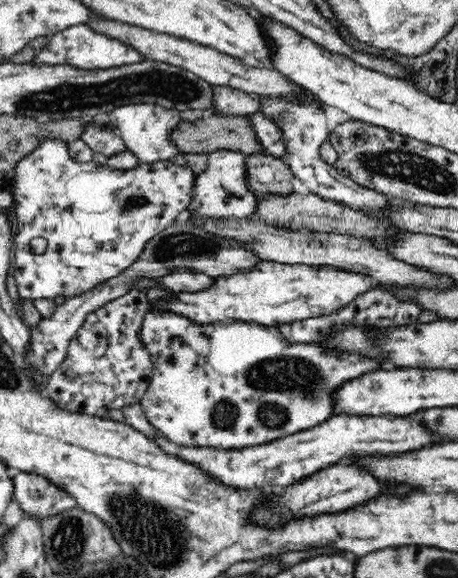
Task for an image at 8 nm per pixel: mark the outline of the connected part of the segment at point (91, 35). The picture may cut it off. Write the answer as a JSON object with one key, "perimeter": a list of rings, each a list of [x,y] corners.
{"perimeter":[[[86,24],[70,26],[61,32],[49,36],[49,41],[40,51],[35,52],[33,64],[69,64],[79,67],[81,70],[105,70],[110,67],[133,65],[145,61],[145,56],[136,47],[113,38],[112,35],[101,34],[100,31],[92,30]]]}

